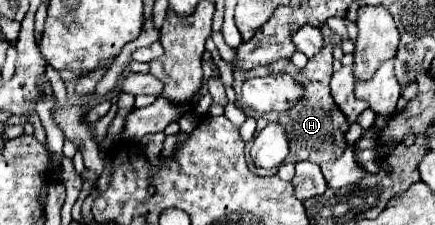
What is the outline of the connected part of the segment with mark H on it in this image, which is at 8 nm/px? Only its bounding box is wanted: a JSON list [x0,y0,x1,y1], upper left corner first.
[233,24,349,163]

